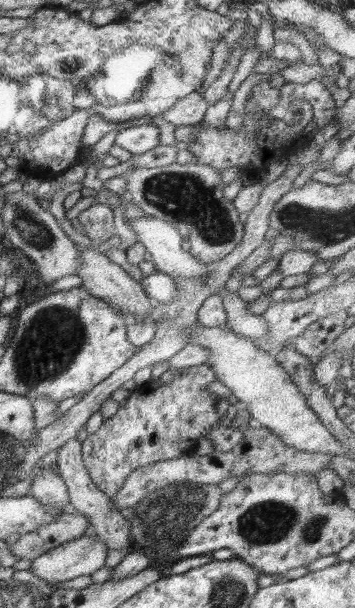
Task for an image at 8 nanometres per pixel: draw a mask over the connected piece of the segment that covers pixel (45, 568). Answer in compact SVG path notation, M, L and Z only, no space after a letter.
M87 533L45 552L29 568L44 581L61 583L79 576L91 576L104 568L109 548L97 535Z

